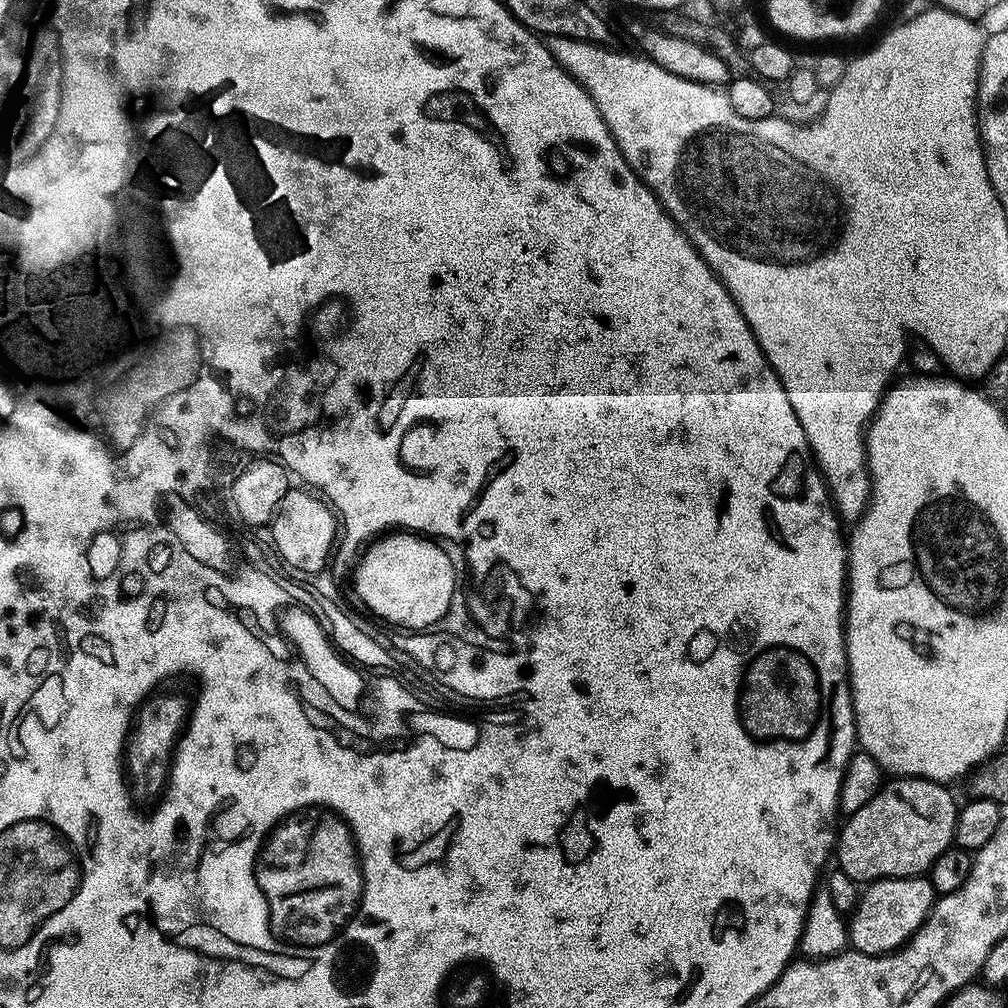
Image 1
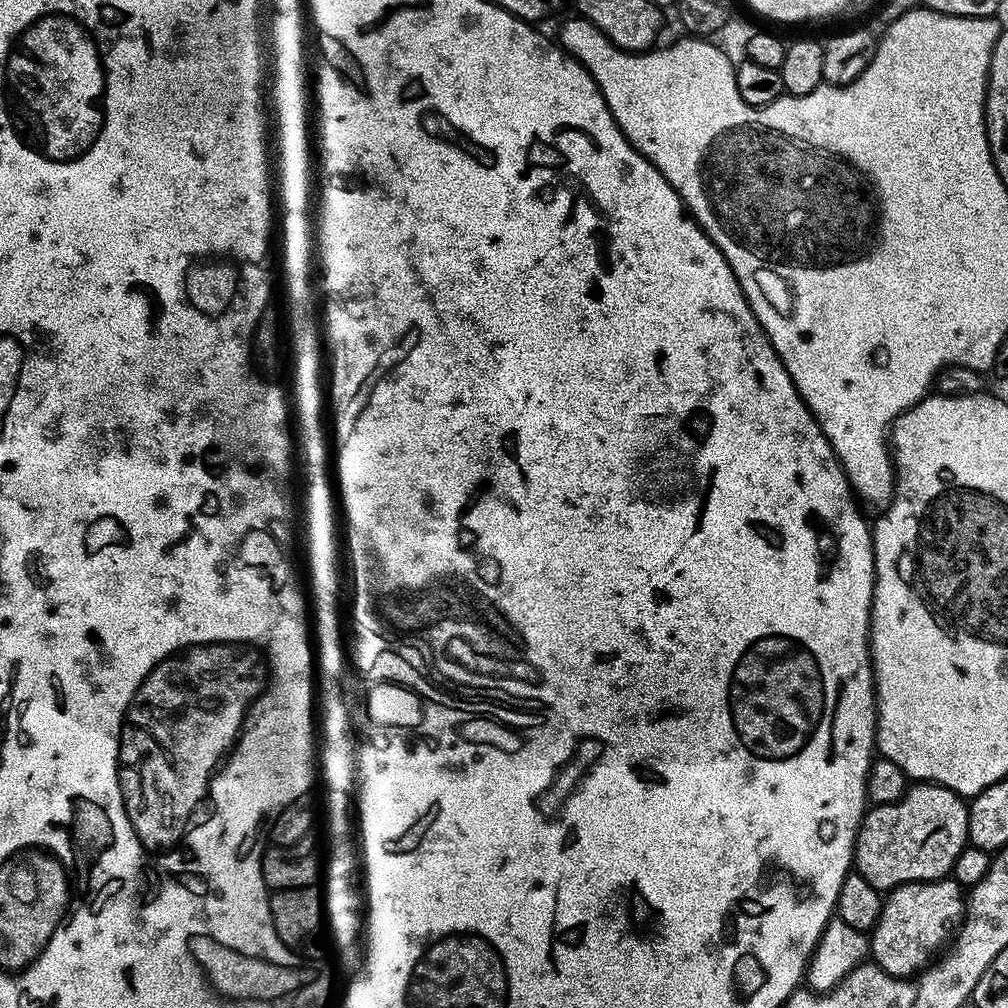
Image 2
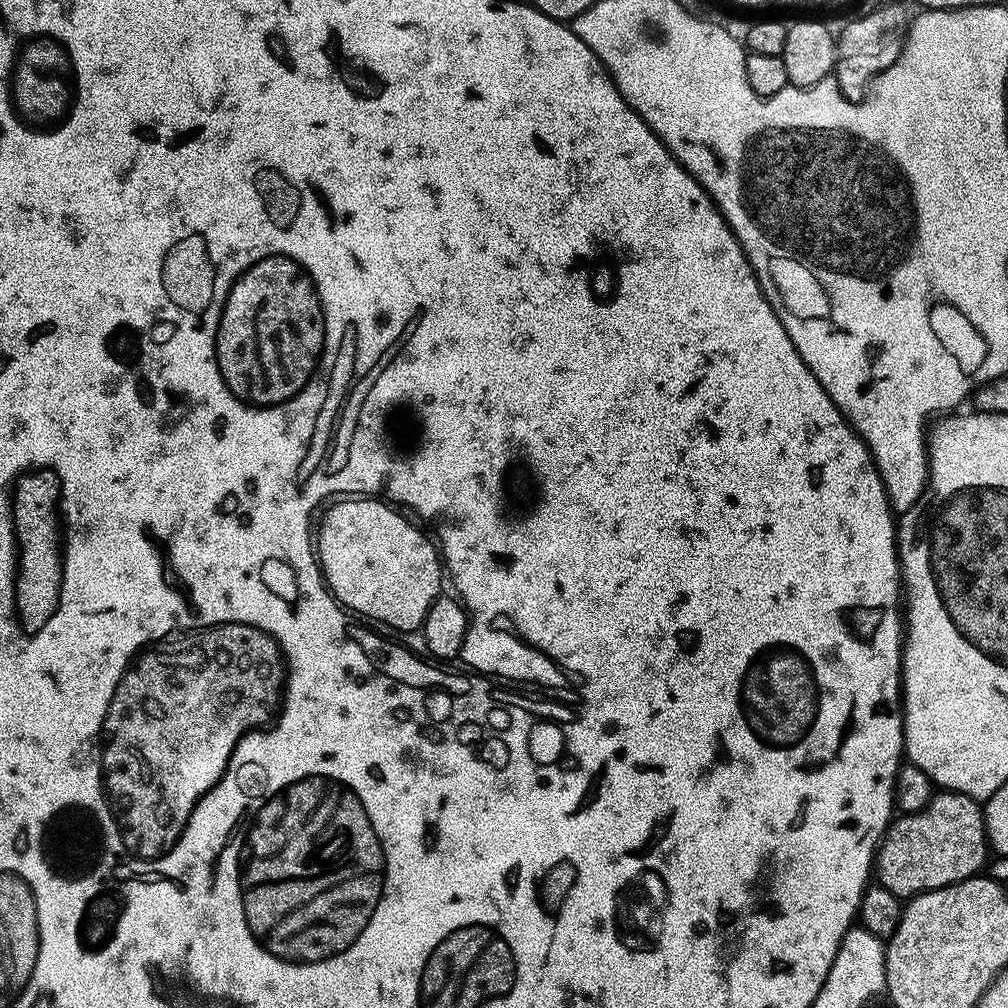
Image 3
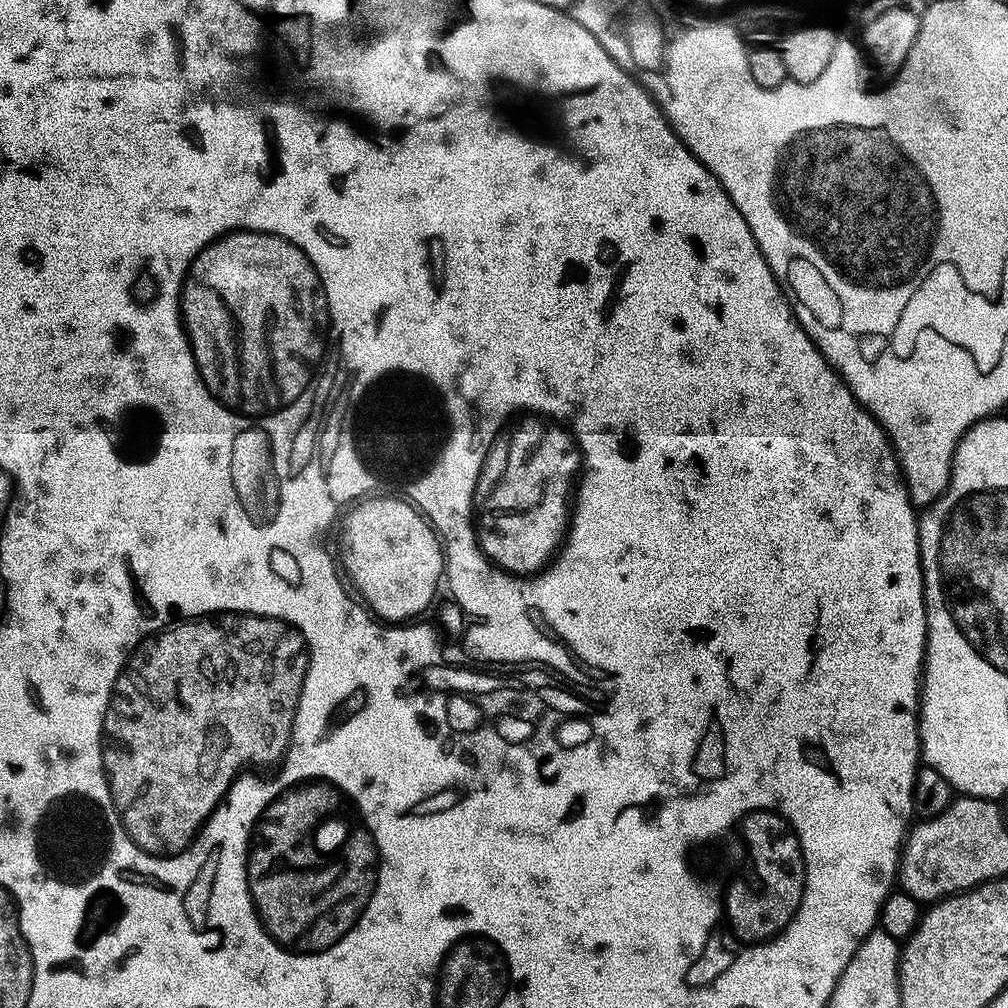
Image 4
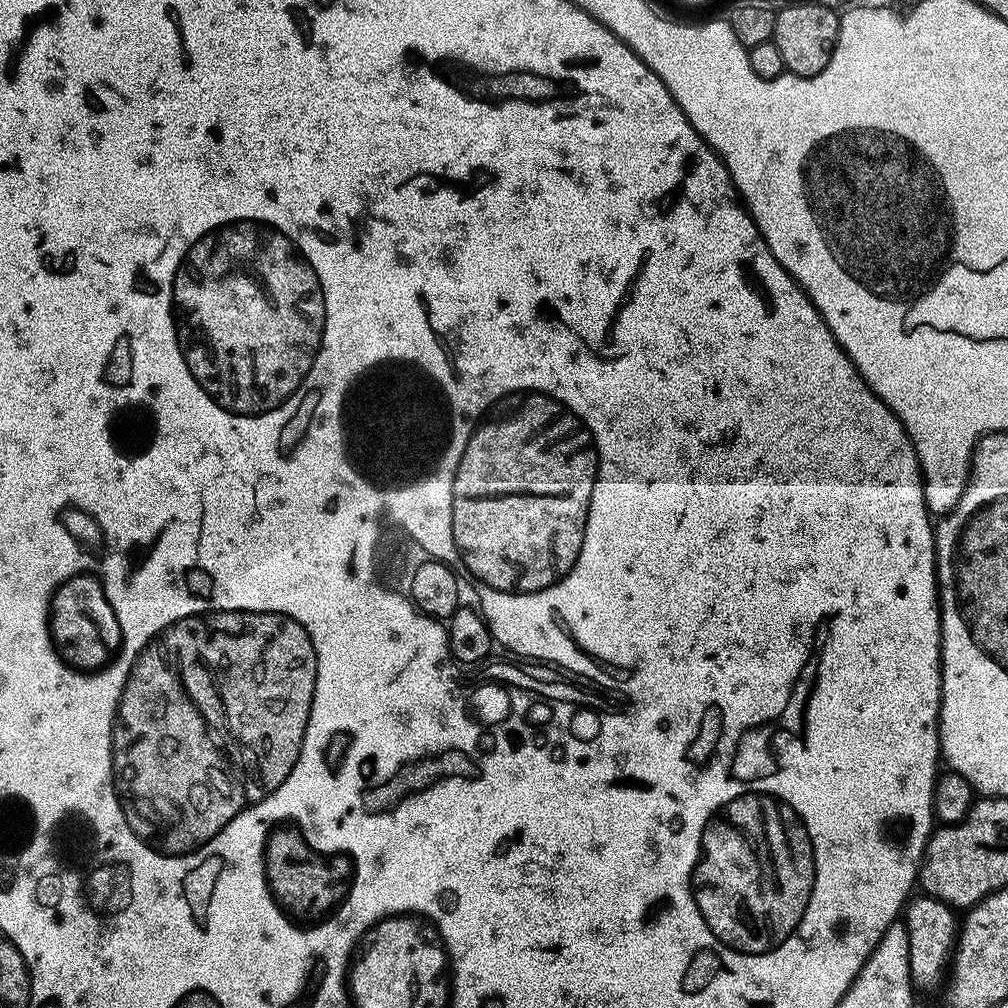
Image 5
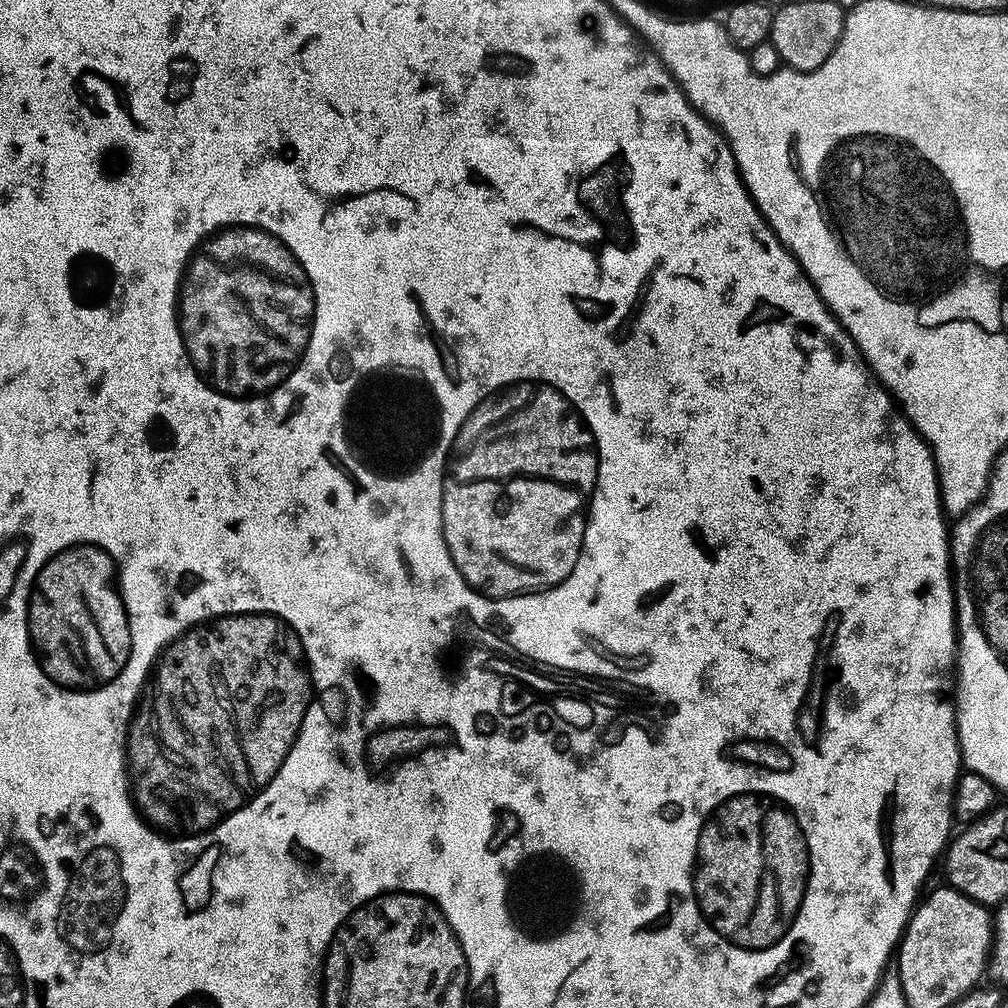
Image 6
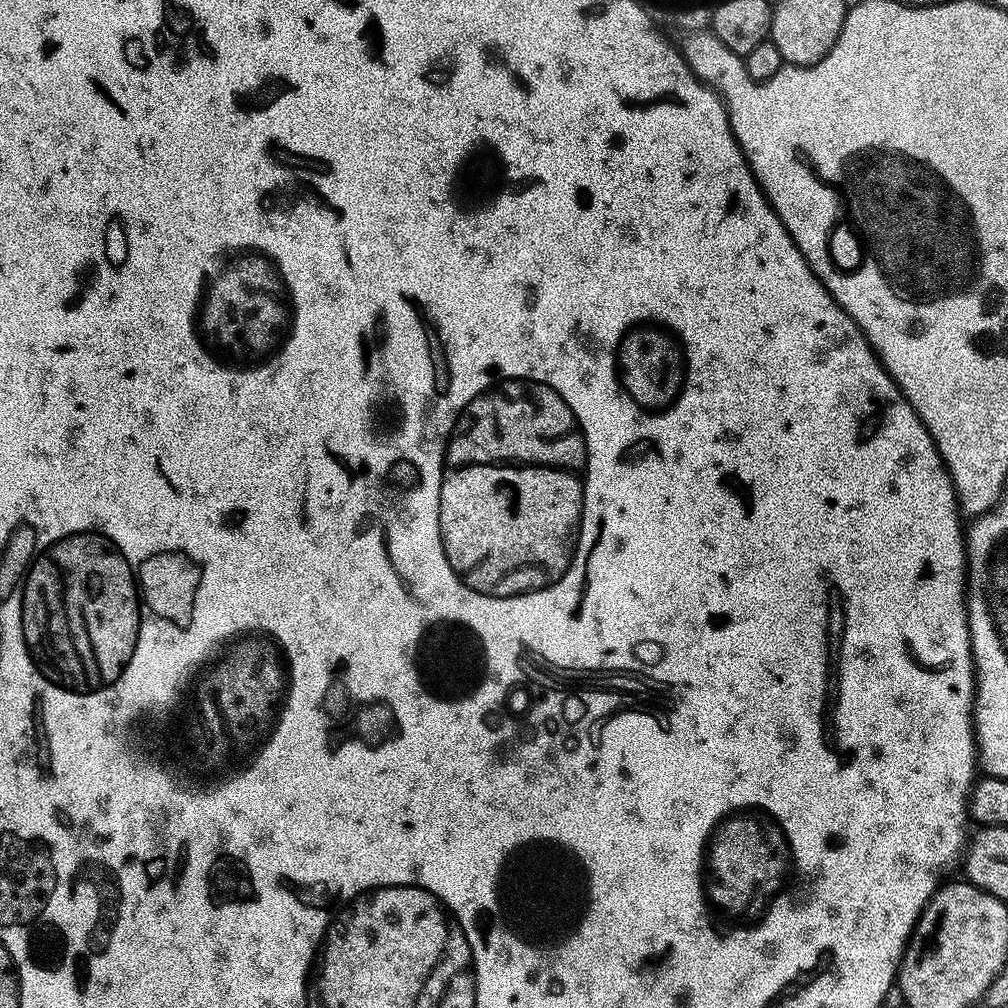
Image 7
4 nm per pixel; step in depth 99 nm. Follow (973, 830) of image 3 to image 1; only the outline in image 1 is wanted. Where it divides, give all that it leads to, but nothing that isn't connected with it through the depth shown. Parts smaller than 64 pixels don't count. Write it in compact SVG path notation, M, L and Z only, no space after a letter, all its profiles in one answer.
M896 778L891 782L885 783L884 789L878 794L878 798L874 798L874 802L870 802L870 806L862 806L862 810L858 810L852 816L847 817L846 823L843 825L842 831L838 836L838 860L840 856L839 871L844 872L852 880L857 882L875 882L877 880L906 880L909 878L920 878L925 874L931 873L934 862L938 862L938 858L942 858L942 854L946 854L946 850L953 847L956 839L956 824L959 822L961 809L956 806L956 800L948 793L949 789L943 784L937 784L934 780L917 780L915 778Z

